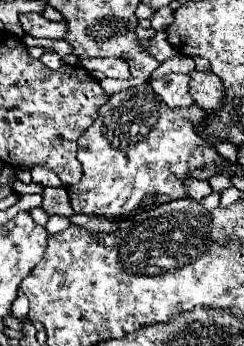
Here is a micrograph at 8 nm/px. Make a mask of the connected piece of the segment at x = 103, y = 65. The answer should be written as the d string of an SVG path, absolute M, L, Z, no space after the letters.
M84 58L80 60L80 64L88 72L100 72L106 78L130 78L128 62L124 62L122 58Z

